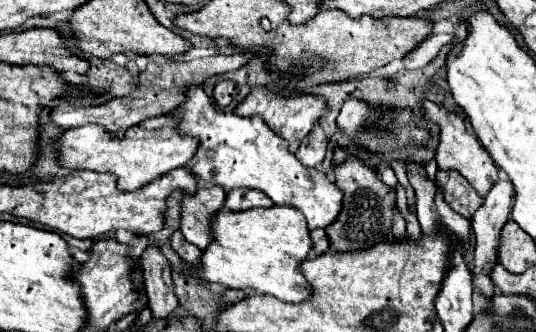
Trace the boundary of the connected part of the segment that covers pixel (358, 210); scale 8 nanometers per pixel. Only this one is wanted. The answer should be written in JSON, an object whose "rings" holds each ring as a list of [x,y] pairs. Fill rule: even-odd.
{"rings":[[[349,157],[335,167],[335,185],[343,191],[343,209],[337,219],[325,227],[331,251],[365,251],[391,237],[395,189],[381,181],[381,175],[361,159]]]}

